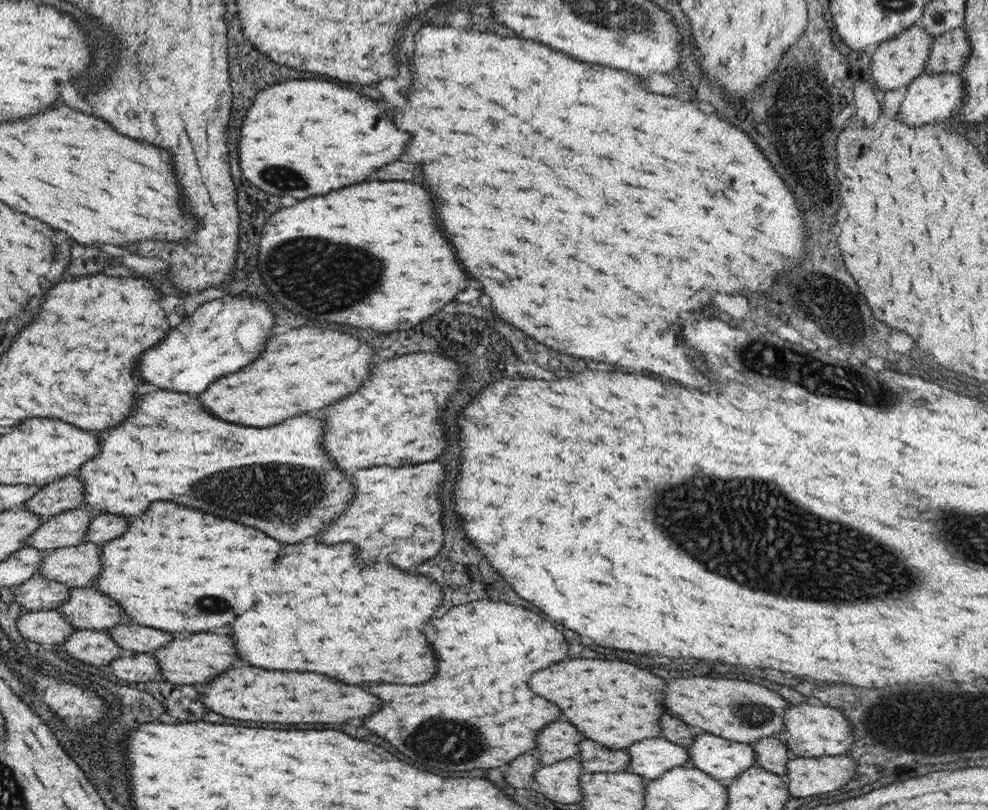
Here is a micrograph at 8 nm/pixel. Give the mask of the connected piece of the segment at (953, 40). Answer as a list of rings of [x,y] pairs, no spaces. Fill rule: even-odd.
[[[961,26],[945,31],[942,35],[932,39],[924,72],[957,73],[969,55],[970,44],[964,28]]]

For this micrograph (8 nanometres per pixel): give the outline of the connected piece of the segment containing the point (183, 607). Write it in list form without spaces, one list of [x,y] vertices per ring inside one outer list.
[[[153,502],[141,518],[133,518],[127,532],[100,545],[102,569],[93,588],[113,599],[122,608],[129,623],[160,631],[197,633],[227,626],[239,612],[241,604],[251,606],[257,592],[267,592],[263,570],[273,570],[273,560],[281,546],[277,540],[263,536],[259,530],[209,516],[181,504]]]

